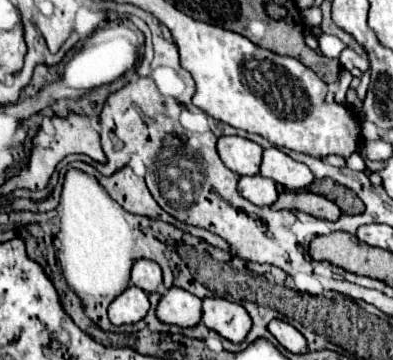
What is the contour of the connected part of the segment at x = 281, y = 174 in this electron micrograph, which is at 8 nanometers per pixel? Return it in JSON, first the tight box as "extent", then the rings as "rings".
{"extent":[261,147,315,189],"rings":[[[277,147],[265,149],[263,163],[261,163],[261,175],[273,179],[275,183],[287,189],[305,189],[315,179],[307,165],[291,159],[287,153],[283,153]]]}

